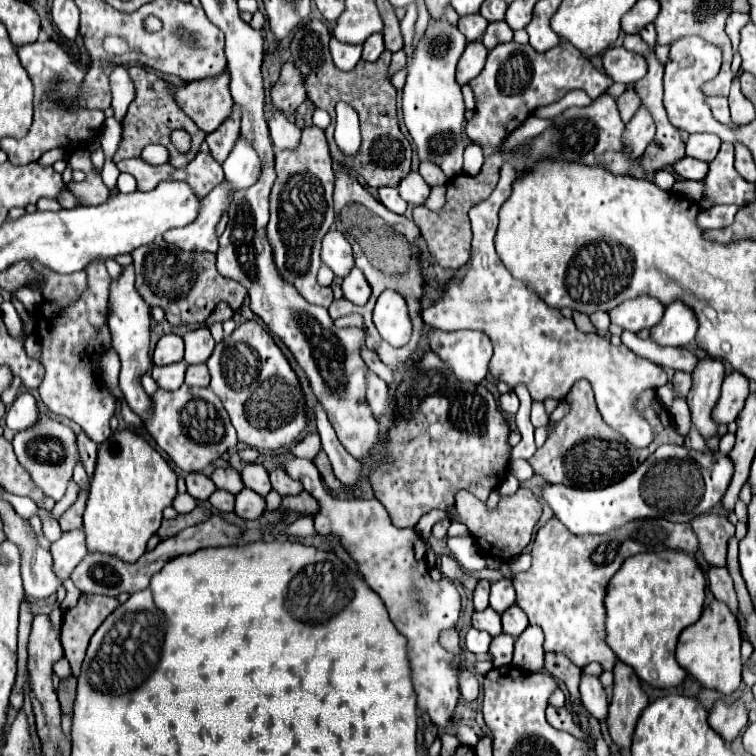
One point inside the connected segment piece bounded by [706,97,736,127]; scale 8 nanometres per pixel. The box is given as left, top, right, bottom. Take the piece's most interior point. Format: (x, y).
(718, 105)

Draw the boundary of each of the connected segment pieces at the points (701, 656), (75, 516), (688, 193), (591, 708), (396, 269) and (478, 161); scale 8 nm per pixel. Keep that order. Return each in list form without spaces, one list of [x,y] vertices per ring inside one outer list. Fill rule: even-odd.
[[[712,601],[702,611],[702,617],[686,627],[678,639],[676,647],[676,661],[706,689],[716,689],[722,695],[732,695],[742,679],[740,679],[740,669],[742,669],[742,659],[740,659],[740,629],[730,613],[728,605],[720,601]]]
[[[84,489],[84,491],[78,495],[76,503],[60,517],[60,527],[62,527],[62,531],[82,529],[82,513],[84,513],[86,501],[88,501],[88,489]]]
[[[678,178],[674,183],[672,190],[684,197],[688,197],[688,199],[692,199],[692,201],[699,202],[703,198],[704,183],[703,181]]]
[[[582,675],[580,693],[582,693],[582,705],[588,709],[588,713],[598,721],[606,721],[608,701],[606,701],[606,691],[604,691],[600,679]]]
[[[336,171],[336,181],[334,181],[334,225],[336,229],[348,239],[348,243],[354,249],[354,261],[356,267],[362,269],[364,277],[370,281],[372,287],[372,295],[368,299],[366,305],[354,305],[350,301],[334,301],[330,305],[330,317],[344,317],[350,313],[358,313],[364,319],[364,335],[366,335],[366,347],[376,351],[378,357],[388,365],[388,367],[396,367],[400,363],[404,363],[410,357],[410,351],[416,349],[416,343],[422,335],[424,323],[420,317],[420,295],[422,295],[422,273],[420,273],[420,261],[418,261],[418,245],[416,245],[416,237],[420,235],[420,231],[416,229],[412,219],[406,219],[402,215],[394,215],[392,211],[388,211],[380,201],[376,201],[366,187],[362,187],[356,177]],[[384,289],[394,289],[396,293],[400,293],[406,299],[408,305],[408,313],[412,319],[412,337],[408,341],[408,345],[392,349],[392,345],[388,345],[378,333],[376,327],[372,323],[372,309],[374,309],[374,301],[378,299],[378,295]]]
[[[468,145],[464,151],[464,173],[466,175],[478,175],[480,167],[484,163],[484,151],[478,145]]]

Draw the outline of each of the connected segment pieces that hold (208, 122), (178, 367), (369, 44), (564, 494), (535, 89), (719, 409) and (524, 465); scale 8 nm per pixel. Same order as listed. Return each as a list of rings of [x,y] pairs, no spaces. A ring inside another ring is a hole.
[[[226,71],[216,79],[204,79],[184,87],[174,87],[176,101],[202,131],[212,133],[228,119],[234,107],[228,83],[230,77]]]
[[[178,361],[178,363],[172,363],[172,365],[164,365],[164,367],[152,367],[152,371],[150,371],[150,375],[152,375],[152,379],[160,385],[160,387],[164,387],[164,389],[168,389],[168,391],[174,391],[174,389],[178,389],[182,383],[184,383],[184,371],[186,371],[186,363],[184,361]]]
[[[376,33],[376,35],[366,39],[364,51],[362,51],[362,59],[364,61],[376,61],[382,51],[384,51],[384,39],[382,39],[382,33]]]
[[[662,445],[632,471],[630,477],[624,477],[624,481],[618,481],[616,485],[588,491],[548,483],[540,489],[540,495],[572,533],[608,533],[628,521],[644,517],[688,523],[720,503],[730,479],[732,463],[724,453],[698,453],[686,445]]]
[[[516,41],[502,43],[488,53],[482,73],[468,83],[474,91],[476,109],[474,117],[466,121],[464,133],[470,141],[480,143],[486,153],[494,151],[538,107],[556,103],[572,89],[584,89],[592,99],[596,99],[612,83],[612,77],[596,71],[594,65],[568,41],[562,41],[546,53],[538,53],[530,45],[520,45]]]
[[[732,371],[730,375],[726,375],[724,385],[722,385],[722,397],[720,397],[720,401],[712,413],[714,421],[720,425],[732,423],[738,417],[740,409],[744,407],[748,393],[750,393],[748,379],[742,373]]]
[[[516,459],[516,461],[510,465],[510,471],[512,471],[512,475],[514,475],[518,481],[526,481],[526,479],[530,479],[530,477],[534,475],[530,463],[524,461],[524,459]]]

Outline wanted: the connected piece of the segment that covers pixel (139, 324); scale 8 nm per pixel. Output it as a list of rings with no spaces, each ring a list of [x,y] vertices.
[[[128,265],[124,267],[124,273],[118,281],[112,281],[110,287],[110,317],[108,317],[108,327],[112,333],[112,347],[118,351],[120,361],[122,361],[122,371],[120,371],[120,389],[130,405],[130,409],[140,415],[142,419],[150,417],[150,407],[152,401],[146,395],[146,391],[140,385],[140,377],[152,367],[150,361],[150,349],[148,349],[148,339],[150,339],[150,307],[144,303],[144,299],[136,293],[134,289],[134,267]]]

